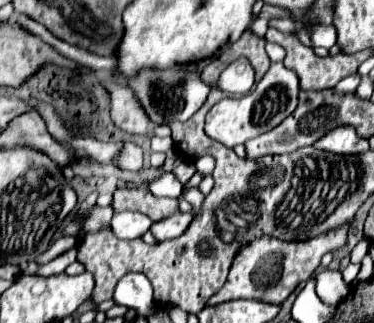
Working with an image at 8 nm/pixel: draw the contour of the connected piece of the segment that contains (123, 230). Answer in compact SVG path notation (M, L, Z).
M119 211L111 219L111 227L119 239L141 237L143 233L149 231L151 225L153 225L153 221L147 215L135 213L135 211Z

